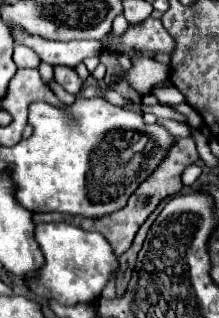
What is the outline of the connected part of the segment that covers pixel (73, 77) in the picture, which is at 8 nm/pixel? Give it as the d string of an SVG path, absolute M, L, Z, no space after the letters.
M56 66L54 68L54 80L66 90L66 92L70 92L70 94L78 94L80 92L80 88L82 88L82 80L78 78L78 74L72 70L72 68L60 68L60 66Z

